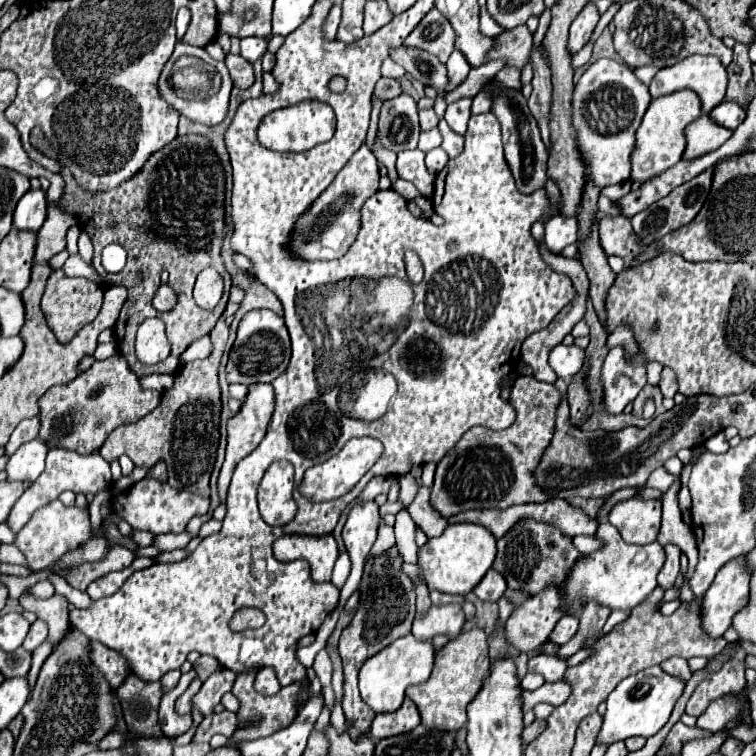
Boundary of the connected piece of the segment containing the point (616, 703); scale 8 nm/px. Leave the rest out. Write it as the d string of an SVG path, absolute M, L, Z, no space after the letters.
M652 666L646 668L638 674L632 674L628 678L624 678L616 690L608 696L608 710L604 714L604 724L600 734L596 736L596 744L614 744L614 742L624 742L630 736L644 736L650 738L654 734L658 734L664 724L668 722L672 708L676 704L676 700L680 698L684 690L684 684L672 676L668 676L666 672L660 670L660 666Z

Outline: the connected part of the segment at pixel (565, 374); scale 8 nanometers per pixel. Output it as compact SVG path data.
M558 344L550 352L550 366L564 380L570 380L574 374L578 374L582 364L584 364L584 350L578 348L576 344L572 346Z

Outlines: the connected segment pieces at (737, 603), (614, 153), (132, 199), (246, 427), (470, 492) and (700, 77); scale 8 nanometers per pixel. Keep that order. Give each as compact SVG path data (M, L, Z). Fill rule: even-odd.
M746 558L728 562L716 574L716 582L708 588L702 598L702 626L712 636L724 636L732 626L734 614L748 604L748 582L750 572Z
M602 58L590 64L582 74L578 86L574 88L572 124L578 130L578 148L582 152L582 158L588 162L588 172L596 186L604 188L630 178L630 156L636 148L636 130L648 104L648 86L644 86L626 64Z
M190 134L190 136L178 136L174 138L168 146L164 146L162 150L158 150L156 154L152 154L146 162L146 166L134 174L130 180L122 182L120 186L112 188L112 190L104 190L104 192L98 192L98 194L90 194L88 190L80 188L72 176L70 170L62 170L62 178L66 182L66 192L64 192L64 198L60 202L60 206L64 206L64 210L68 212L74 212L80 220L80 226L88 230L92 242L94 242L94 266L96 270L112 284L120 284L120 286L126 286L128 288L128 300L126 304L122 306L122 312L120 312L120 318L114 326L114 332L116 332L116 338L118 338L118 346L120 346L120 352L124 352L124 358L128 360L130 368L134 370L134 374L138 378L142 376L148 376L148 374L174 374L178 364L180 364L180 354L194 342L198 340L200 336L204 334L210 334L212 326L218 322L218 318L222 316L224 312L224 306L226 306L226 300L228 300L228 290L232 286L230 282L230 274L226 272L224 268L224 260L222 260L222 240L228 232L228 226L226 226L226 218L224 218L224 196L226 196L226 178L224 178L224 168L222 168L222 162L220 158L216 156L216 152L212 150L210 146L210 140L206 136L196 136L196 134ZM114 220L118 222L118 226L114 230L106 228L106 224ZM106 244L120 244L126 248L128 252L128 264L124 266L124 270L120 274L108 274L102 264L100 264L100 254L102 250L106 248ZM214 266L218 272L222 272L222 278L226 282L226 292L220 300L220 304L212 310L202 310L200 306L196 306L194 298L192 298L192 288L194 288L194 282L196 282L196 276L204 270L204 268L210 268ZM162 270L168 270L170 272L170 286L178 292L178 304L172 312L156 312L154 306L152 306L152 298L154 298L154 292L158 290L160 286L160 272ZM148 316L158 316L164 320L166 324L166 334L168 334L168 340L172 344L172 352L170 356L160 362L160 364L154 364L154 366L146 366L142 364L136 354L134 354L134 338L138 326L148 318Z
M258 383L250 386L250 392L244 400L244 406L242 410L230 418L228 422L228 448L226 448L226 460L224 460L224 466L222 466L222 472L220 472L220 478L218 478L218 492L220 492L220 498L222 502L226 500L226 490L228 490L228 484L230 484L230 476L232 476L232 470L236 466L236 462L240 462L248 452L252 452L256 448L256 444L260 444L260 440L264 438L266 434L266 426L270 422L270 416L274 411L274 389L270 383Z
M518 376L514 382L518 384L514 386L510 400L518 410L516 422L500 432L484 426L470 428L438 462L430 500L444 518L470 508L510 508L524 502L552 500L552 496L536 484L534 472L554 436L556 410L562 396L554 384L538 382L532 376Z
M694 54L694 56L688 56L684 62L678 62L676 66L662 68L650 82L650 94L652 94L652 98L658 98L664 94L672 94L676 90L682 90L682 88L690 88L700 96L702 112L708 114L712 108L716 108L724 100L726 86L728 86L728 74L726 74L726 68L722 66L722 62L716 56Z

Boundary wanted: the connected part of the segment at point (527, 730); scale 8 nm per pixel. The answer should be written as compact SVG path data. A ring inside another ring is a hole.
M535 719L533 724L526 726L522 732L523 747L535 740L546 728L546 719Z

